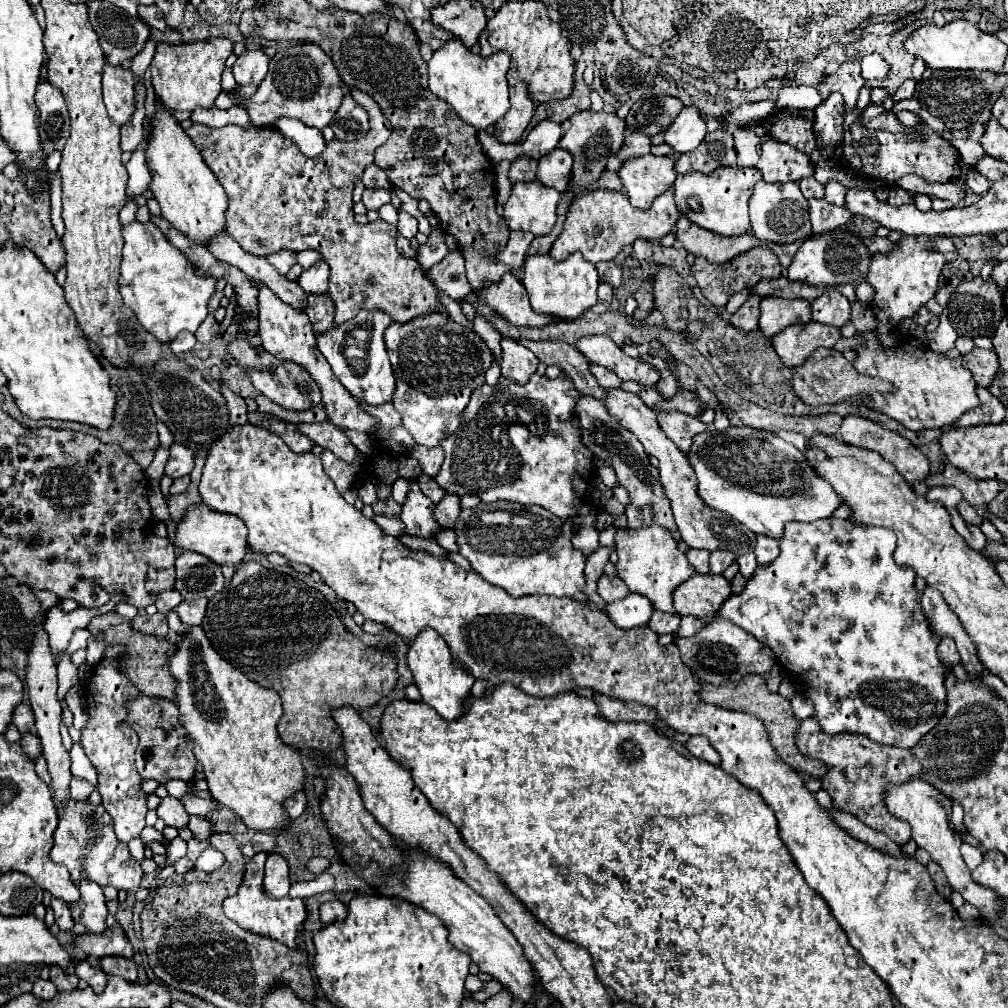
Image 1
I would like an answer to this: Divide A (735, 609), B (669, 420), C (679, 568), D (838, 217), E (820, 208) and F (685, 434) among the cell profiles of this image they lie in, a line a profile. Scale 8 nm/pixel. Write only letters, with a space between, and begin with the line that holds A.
A
B F
C
D E

